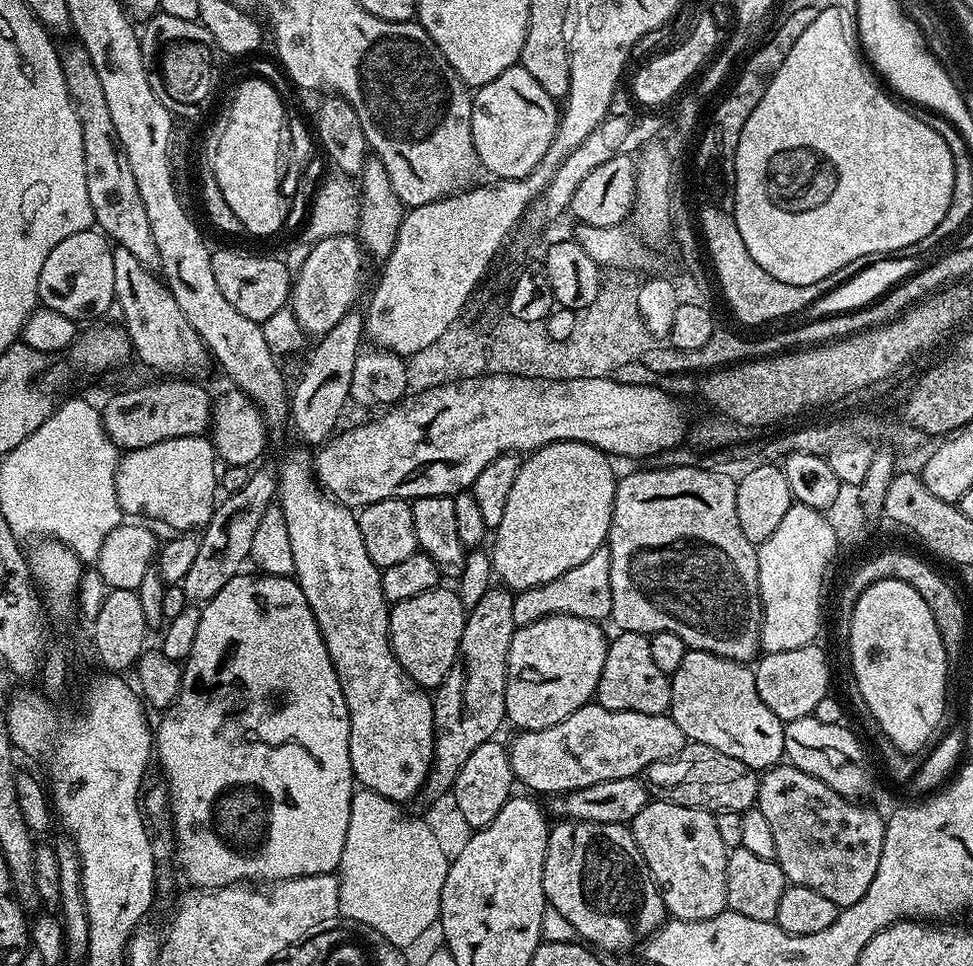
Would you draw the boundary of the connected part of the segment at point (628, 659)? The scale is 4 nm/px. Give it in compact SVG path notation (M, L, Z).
M617 631L611 637L606 654L606 662L602 666L602 674L598 678L598 686L594 697L595 703L601 704L606 710L615 712L637 712L638 714L665 715L672 706L672 681L669 673L658 670L654 657L650 655L650 642L643 632Z

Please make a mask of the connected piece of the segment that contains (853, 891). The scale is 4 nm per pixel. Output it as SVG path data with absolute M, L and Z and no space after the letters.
M787 762L767 769L760 776L755 807L762 810L766 822L770 822L770 830L774 830L776 863L784 871L789 884L810 886L810 890L830 898L830 902L834 902L840 910L854 906L854 902L858 902L858 898L862 898L862 894L870 890L870 882L874 882L878 874L878 862L882 858L885 817L879 816L872 808L859 808L860 806L848 797L830 790L826 782L798 770Z

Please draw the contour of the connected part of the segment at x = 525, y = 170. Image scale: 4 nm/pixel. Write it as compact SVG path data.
M525 68L502 70L494 82L475 89L472 98L470 130L481 169L497 180L526 178L542 162L542 154L550 150L557 123L557 101L538 86Z

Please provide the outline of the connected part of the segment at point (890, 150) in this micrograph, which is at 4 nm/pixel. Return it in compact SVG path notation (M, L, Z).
M822 9L818 12L814 22L803 31L787 55L782 68L774 74L762 100L747 119L738 141L737 157L734 158L736 188L733 191L730 211L736 218L738 234L742 234L746 250L750 250L750 258L754 258L754 262L758 262L758 266L762 266L766 274L778 278L778 282L790 282L794 286L805 286L821 281L826 275L841 269L862 254L882 250L894 254L904 246L925 239L945 217L954 189L954 159L951 158L949 146L942 140L938 131L920 122L914 113L907 113L894 104L892 96L877 83L873 73L866 67L853 37L852 40L848 37L848 28L844 25L844 20L846 20L845 13L838 9Z

